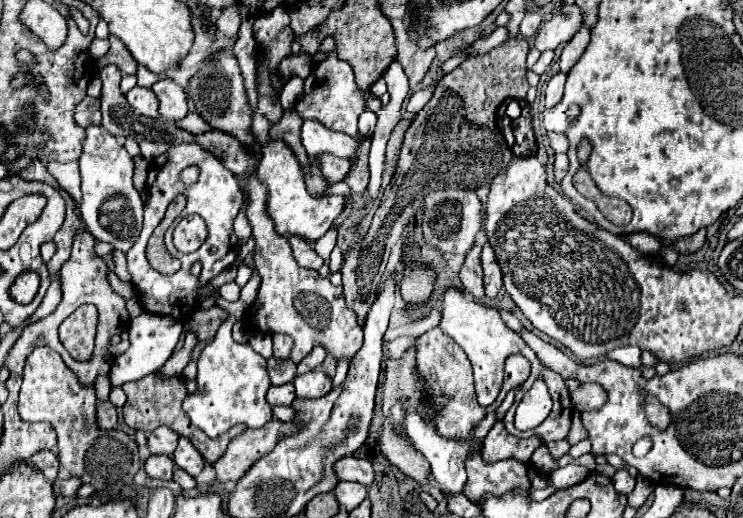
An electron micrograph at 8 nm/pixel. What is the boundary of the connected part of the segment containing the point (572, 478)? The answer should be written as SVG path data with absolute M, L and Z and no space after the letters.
M568 464L568 466L562 466L562 468L556 468L552 472L552 476L548 476L550 484L556 486L558 490L564 490L564 488L570 488L570 486L576 486L580 484L582 480L586 480L586 476L590 474L590 470L586 466L578 466L578 464Z

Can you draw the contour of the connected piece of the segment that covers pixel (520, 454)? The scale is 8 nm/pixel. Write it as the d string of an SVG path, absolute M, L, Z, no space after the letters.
M498 422L498 424L494 424L494 428L488 432L488 436L484 440L482 460L484 462L498 462L498 460L504 460L504 458L514 458L514 460L528 464L532 452L538 446L540 446L538 438L520 440L520 438L508 434L504 424Z

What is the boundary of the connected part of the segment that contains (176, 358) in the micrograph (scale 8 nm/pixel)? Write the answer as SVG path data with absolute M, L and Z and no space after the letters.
M186 332L186 344L167 360L165 365L157 371L157 374L163 377L180 376L185 366L191 360L194 346L196 346L196 334Z

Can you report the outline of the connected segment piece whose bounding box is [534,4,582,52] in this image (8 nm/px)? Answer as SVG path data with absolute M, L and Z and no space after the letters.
M564 4L564 8L566 8L566 12L572 14L572 16L568 16L568 18L554 16L552 20L544 22L544 24L540 26L540 30L536 32L536 36L534 36L534 46L536 46L540 52L544 52L544 50L556 50L560 44L568 42L568 40L574 36L574 32L578 30L578 24L582 22L582 16L580 16L582 10L580 10L576 4L572 4L572 6Z

